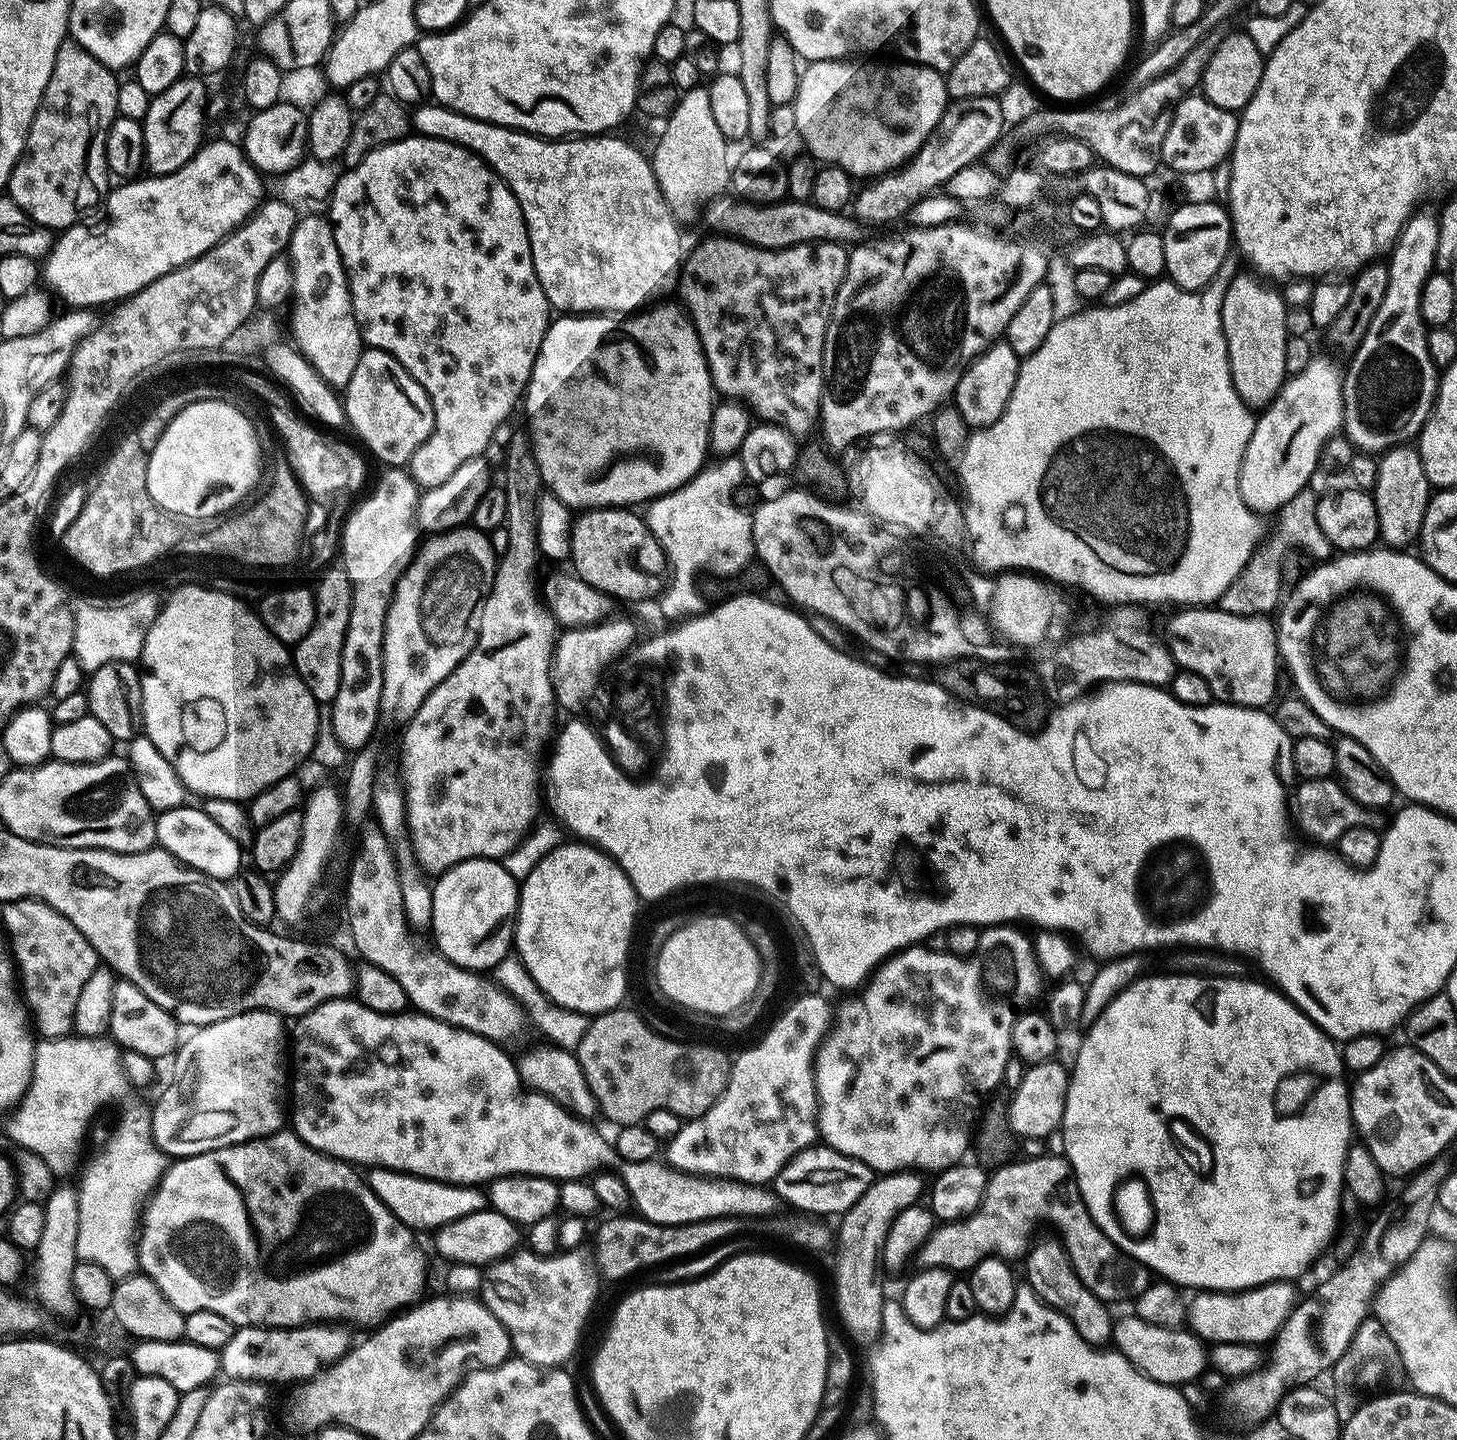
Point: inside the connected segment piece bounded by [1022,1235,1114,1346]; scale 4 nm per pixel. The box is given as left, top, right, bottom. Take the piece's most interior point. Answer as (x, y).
(1051, 1275)

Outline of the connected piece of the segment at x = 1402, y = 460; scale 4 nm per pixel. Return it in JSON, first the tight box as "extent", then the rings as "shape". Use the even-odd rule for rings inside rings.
{"extent":[1374,444,1430,550],"shape":[[[1398,444],[1379,457],[1374,499],[1378,510],[1379,539],[1387,547],[1397,550],[1415,545],[1420,539],[1420,531],[1424,525],[1424,515],[1430,499],[1426,470],[1422,466],[1420,453],[1415,447]]]}

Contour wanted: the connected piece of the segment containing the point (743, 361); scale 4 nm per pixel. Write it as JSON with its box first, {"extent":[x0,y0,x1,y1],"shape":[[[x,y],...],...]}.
{"extent":[678,234,849,438],"shape":[[[719,234],[709,235],[709,240],[704,240],[696,249],[689,251],[685,255],[681,265],[680,265],[680,279],[678,281],[678,293],[680,292],[679,299],[682,301],[683,307],[686,309],[687,314],[690,319],[692,319],[692,325],[696,327],[696,333],[698,338],[702,342],[702,350],[704,351],[704,357],[708,363],[708,369],[712,375],[712,382],[717,393],[723,394],[725,397],[731,398],[733,400],[738,400],[745,402],[753,413],[761,421],[767,422],[769,424],[777,424],[780,428],[787,430],[791,436],[797,438],[803,438],[811,428],[815,429],[817,427],[819,418],[820,418],[820,399],[824,393],[824,343],[826,342],[826,330],[828,329],[828,323],[832,317],[832,307],[836,301],[836,295],[838,290],[842,286],[844,281],[844,275],[846,274],[846,266],[848,265],[848,253],[849,249],[842,244],[832,244],[829,240],[822,240],[818,244],[799,244],[798,246],[790,246],[789,248],[756,248],[753,244],[747,244],[741,240],[733,240],[731,236],[721,236]]]}

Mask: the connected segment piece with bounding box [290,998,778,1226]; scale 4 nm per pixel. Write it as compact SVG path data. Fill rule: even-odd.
M356 998L331 1000L322 1002L305 1016L295 1017L290 1028L290 1128L314 1150L324 1152L335 1160L343 1160L353 1166L368 1168L389 1168L395 1172L409 1172L427 1180L441 1180L447 1184L466 1184L469 1186L484 1186L497 1180L499 1176L509 1173L518 1176L544 1176L547 1180L563 1182L565 1180L583 1180L604 1170L618 1169L618 1175L626 1186L630 1197L631 1207L635 1215L642 1220L649 1220L662 1226L682 1226L690 1222L717 1220L718 1218L741 1218L740 1216L766 1216L778 1205L778 1197L771 1187L763 1184L743 1184L737 1180L717 1180L710 1176L691 1176L688 1172L680 1172L671 1168L663 1159L647 1160L646 1162L626 1162L621 1160L611 1143L604 1141L600 1132L595 1132L591 1123L573 1116L558 1102L541 1092L534 1092L520 1078L520 1069L515 1059L507 1056L505 1049L499 1044L490 1042L473 1032L456 1028L452 1024L442 1022L433 1016L425 1016L415 1010L400 1012L397 1016L378 1014L370 1010Z

